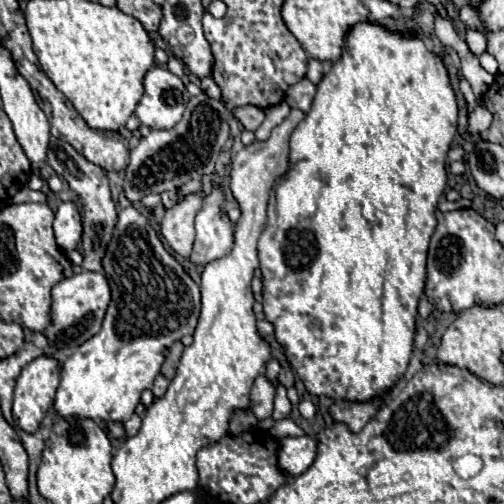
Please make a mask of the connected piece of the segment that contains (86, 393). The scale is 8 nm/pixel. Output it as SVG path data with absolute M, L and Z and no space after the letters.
M134 206L120 210L102 264L110 280L112 302L102 330L80 344L62 364L52 410L62 418L124 422L134 414L142 390L152 388L168 346L186 334L194 334L200 316L200 288L164 250L146 216Z

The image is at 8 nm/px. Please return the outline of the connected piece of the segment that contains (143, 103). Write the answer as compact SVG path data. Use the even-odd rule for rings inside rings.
M154 66L144 76L144 98L136 106L140 124L154 130L176 126L190 100L182 80L166 66Z

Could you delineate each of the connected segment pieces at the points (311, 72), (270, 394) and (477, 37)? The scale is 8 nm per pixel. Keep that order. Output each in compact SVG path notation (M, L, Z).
M310 60L310 64L308 64L308 74L306 74L306 78L312 82L312 84L318 84L320 80L322 80L322 64L320 64L320 60Z
M258 376L254 380L252 392L250 392L250 404L252 412L258 420L264 420L272 414L272 400L274 400L274 384L266 376Z
M466 30L466 38L464 38L470 46L470 50L480 56L484 50L486 50L486 36L482 32L476 32L476 30Z

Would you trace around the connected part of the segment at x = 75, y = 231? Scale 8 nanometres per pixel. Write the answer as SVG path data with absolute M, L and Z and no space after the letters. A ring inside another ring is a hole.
M64 202L54 218L54 238L58 248L64 254L70 254L78 246L80 234L82 234L82 220L78 208L72 202Z

